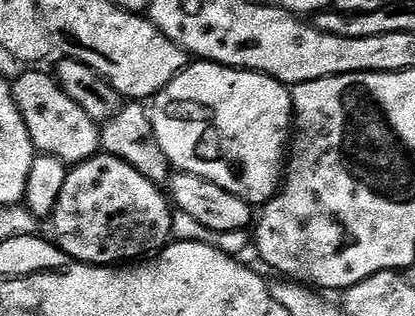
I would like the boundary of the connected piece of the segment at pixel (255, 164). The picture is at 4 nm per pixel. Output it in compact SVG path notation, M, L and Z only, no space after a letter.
M195 61L188 65L177 78L169 81L164 91L154 96L154 103L155 107L150 108L153 129L157 133L157 141L161 149L165 149L165 157L172 168L188 171L197 177L205 177L205 181L213 181L213 185L221 185L221 189L229 189L229 193L241 197L252 205L266 205L278 192L285 175L285 156L289 151L289 136L293 131L291 92L279 80L271 79L268 75L261 75L258 71L241 71L238 67L222 67L220 63Z

